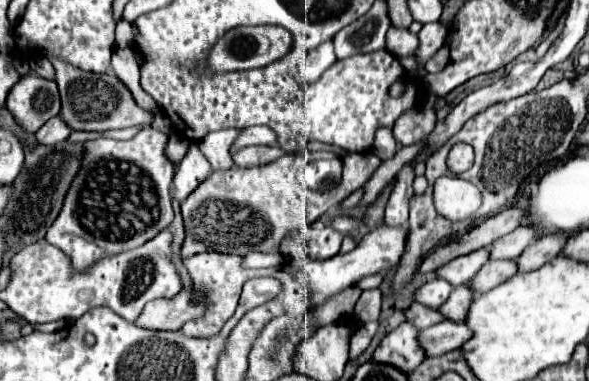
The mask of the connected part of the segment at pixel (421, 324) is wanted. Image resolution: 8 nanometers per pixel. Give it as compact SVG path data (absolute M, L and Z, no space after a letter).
M414 302L414 304L406 310L406 318L408 318L418 330L424 330L424 328L428 328L428 326L434 326L436 322L446 320L438 310L428 308L428 306L422 306L422 304L418 304L418 302Z

